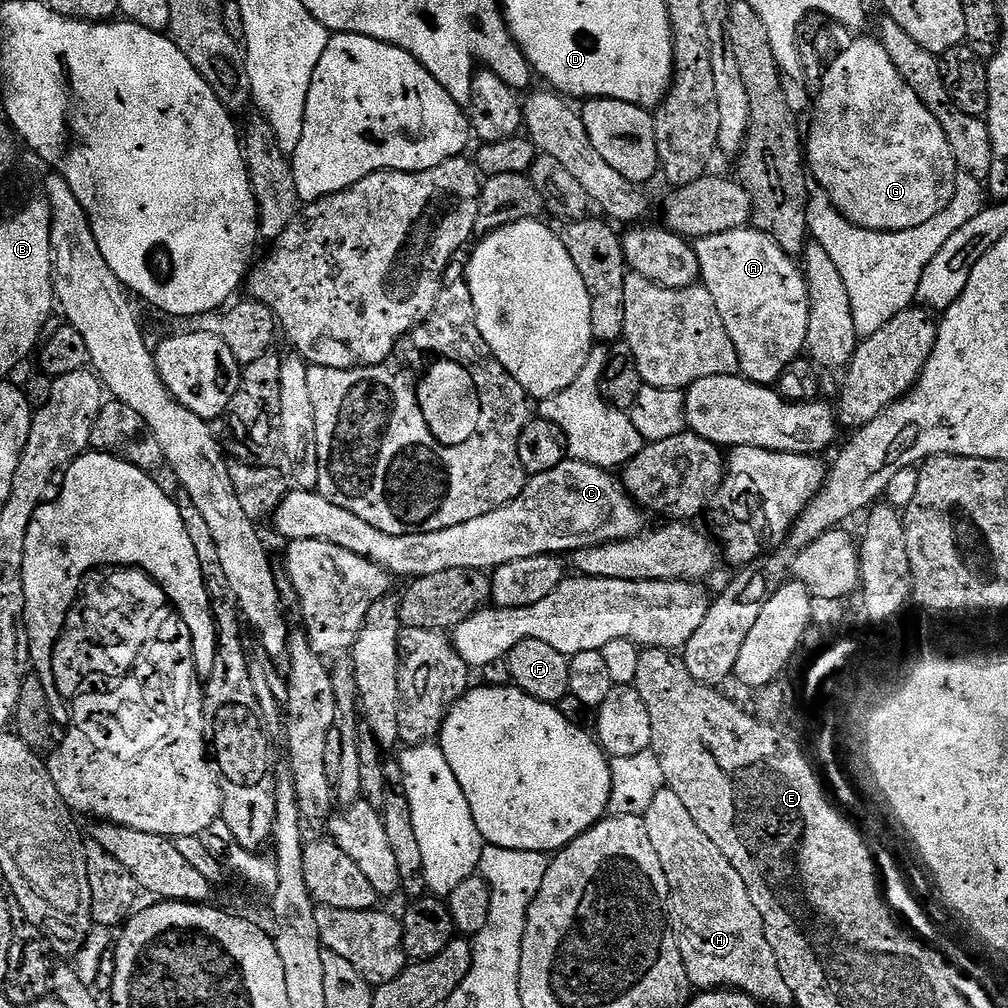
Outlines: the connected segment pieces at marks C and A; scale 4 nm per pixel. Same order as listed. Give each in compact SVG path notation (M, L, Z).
M565 458L554 470L531 477L518 498L495 508L490 514L462 522L462 526L450 526L450 530L418 534L382 534L382 530L374 530L370 522L362 522L358 514L334 506L334 502L315 490L289 490L272 513L270 524L285 536L285 541L330 542L381 564L396 578L415 578L463 568L495 570L518 558L571 554L579 548L640 535L645 527L645 513L629 496L623 483L612 476L615 475L609 469Z
M745 226L738 230L730 230L722 234L710 234L703 236L701 240L695 241L696 257L698 258L698 266L700 267L700 280L702 286L710 294L710 298L714 298L714 306L718 306L718 314L722 318L722 326L726 326L726 334L730 334L730 342L734 342L734 350L740 359L740 372L744 379L752 380L756 384L775 385L780 379L782 370L786 370L786 366L791 360L797 359L805 351L806 348L806 330L808 329L808 283L804 281L804 273L801 265L797 263L793 257L782 250L782 246L778 242L774 242L774 238L770 238L765 232L759 232L757 228Z

